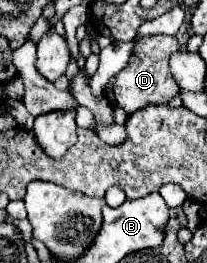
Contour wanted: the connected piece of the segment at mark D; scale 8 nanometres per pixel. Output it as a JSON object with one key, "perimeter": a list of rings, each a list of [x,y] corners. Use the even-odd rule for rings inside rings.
{"perimeter":[[[153,35],[153,37],[135,39],[135,47],[133,47],[127,67],[109,81],[109,89],[107,89],[109,101],[115,107],[125,109],[125,113],[129,113],[129,115],[147,105],[159,105],[159,103],[171,101],[179,93],[179,85],[175,85],[175,79],[171,77],[171,71],[167,67],[167,61],[169,61],[171,53],[175,53],[175,51],[179,51],[175,37]]]}

